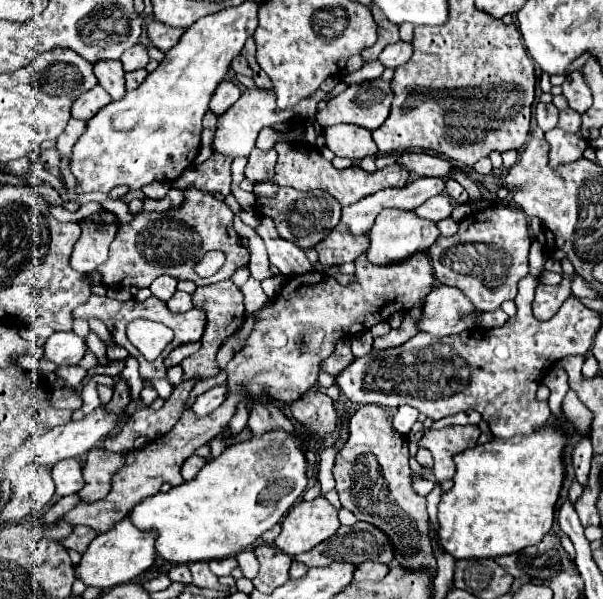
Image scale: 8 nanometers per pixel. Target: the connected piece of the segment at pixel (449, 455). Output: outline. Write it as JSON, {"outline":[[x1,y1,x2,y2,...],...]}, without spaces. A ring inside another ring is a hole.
{"outline":[[449,425,443,429,431,429,425,431,419,447,425,447,431,451,435,459,433,473,437,481,451,479,451,461,457,453,463,453,477,445,481,431,475,425]]}

